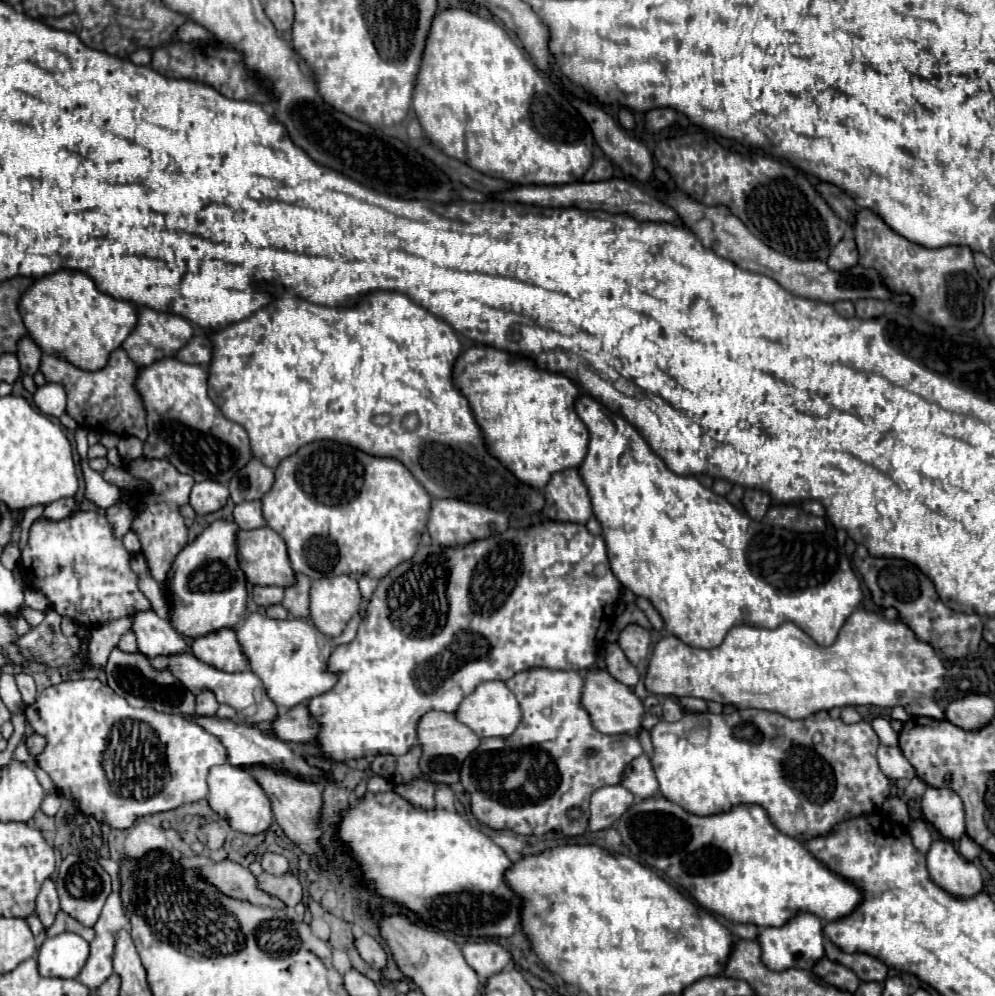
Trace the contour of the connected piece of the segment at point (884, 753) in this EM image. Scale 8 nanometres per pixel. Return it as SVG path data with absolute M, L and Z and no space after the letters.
M880 745L878 749L878 763L886 777L890 779L914 779L916 771L908 763L908 759L900 753L898 747Z

